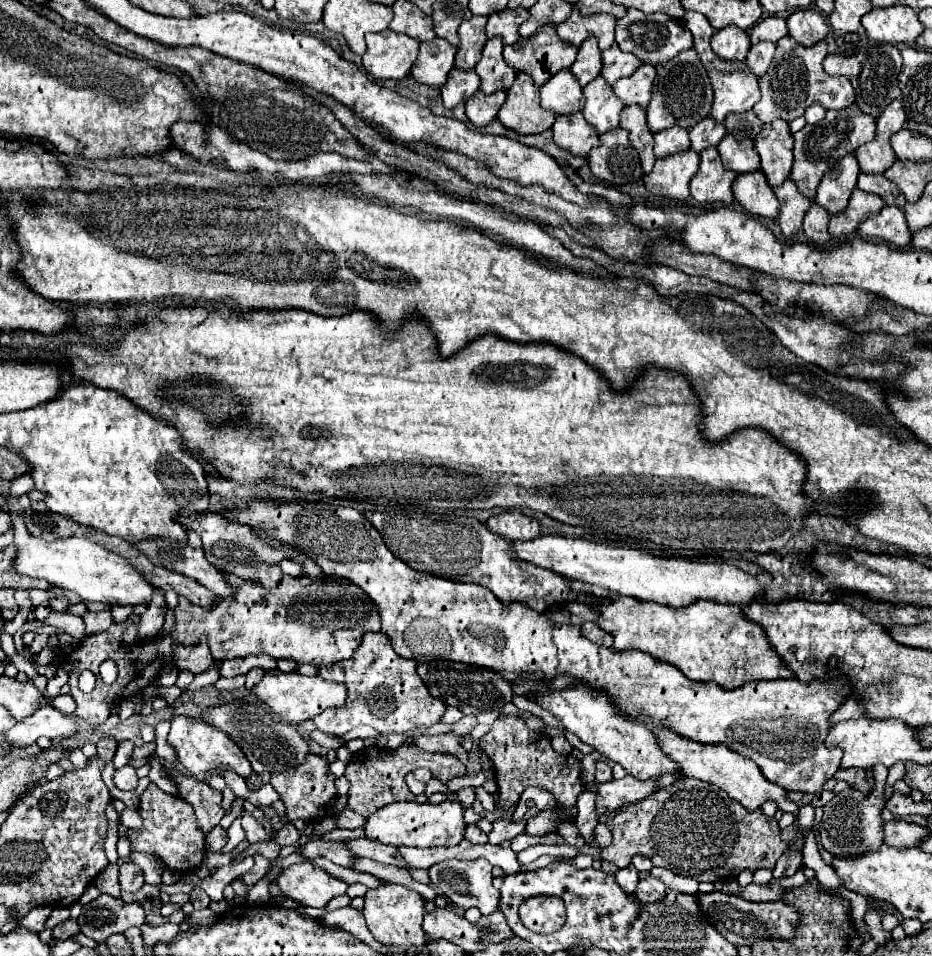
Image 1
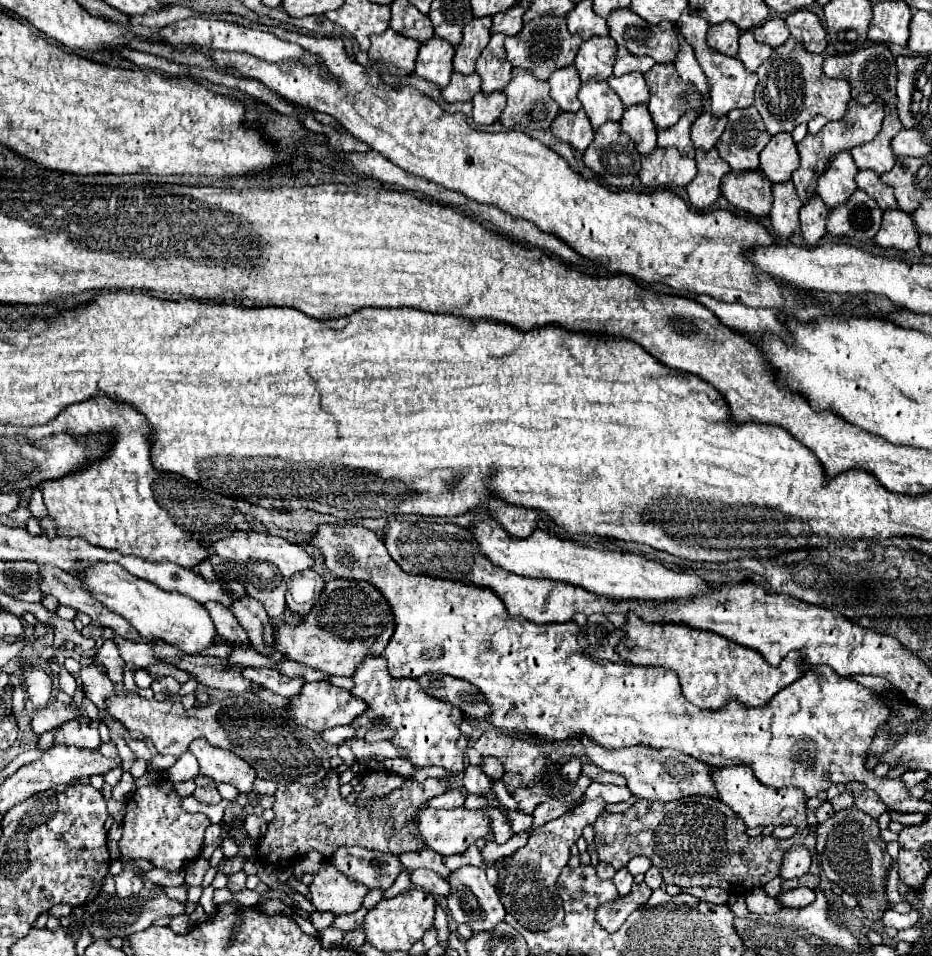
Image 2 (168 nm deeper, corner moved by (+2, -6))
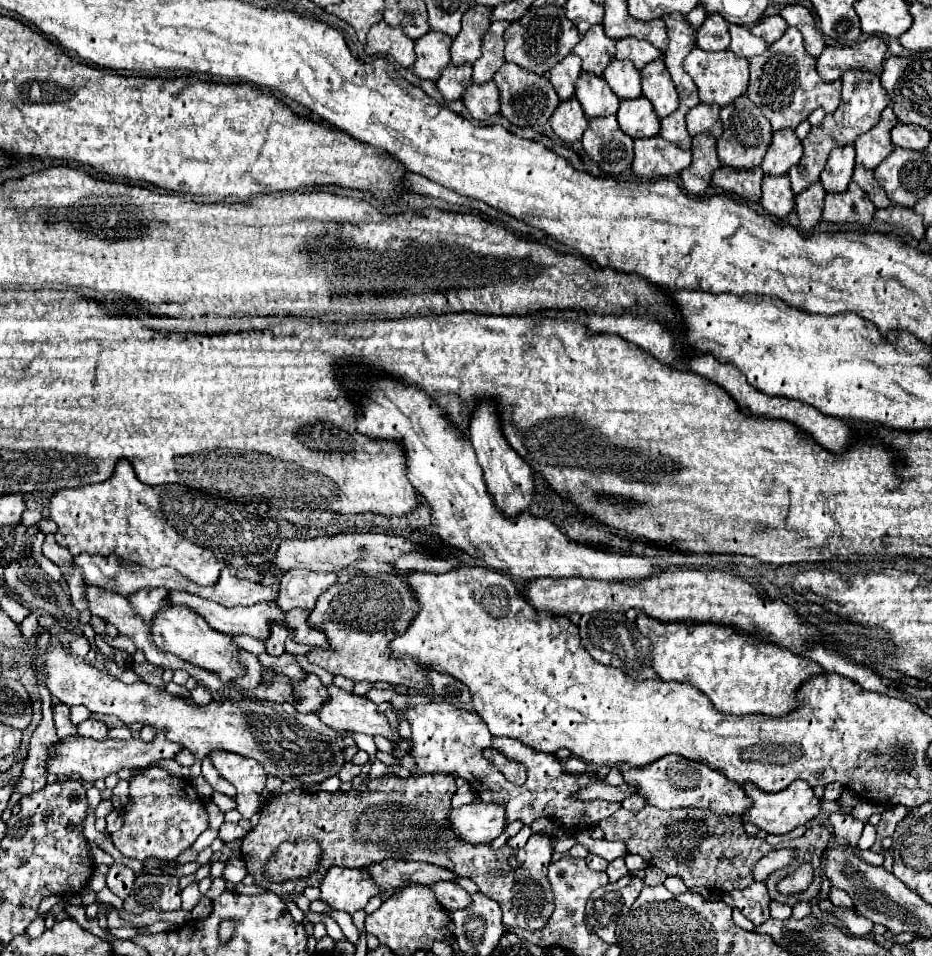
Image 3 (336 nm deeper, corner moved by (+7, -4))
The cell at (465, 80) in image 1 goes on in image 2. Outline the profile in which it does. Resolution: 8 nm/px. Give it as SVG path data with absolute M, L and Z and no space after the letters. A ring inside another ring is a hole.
M453 73L449 85L441 91L441 97L447 103L457 103L457 101L471 101L473 95L479 93L479 75L463 75L463 73Z

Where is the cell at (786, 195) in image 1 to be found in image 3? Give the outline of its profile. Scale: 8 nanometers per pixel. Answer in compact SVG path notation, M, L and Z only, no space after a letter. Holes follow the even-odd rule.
M766 175L762 181L760 203L772 217L778 219L786 217L794 209L794 193L790 189L788 175L780 175L780 177Z

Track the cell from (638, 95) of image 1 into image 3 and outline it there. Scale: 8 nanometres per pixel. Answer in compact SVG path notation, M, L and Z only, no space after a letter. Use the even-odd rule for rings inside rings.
M612 59L604 71L604 79L620 99L636 99L642 95L640 71L626 59Z

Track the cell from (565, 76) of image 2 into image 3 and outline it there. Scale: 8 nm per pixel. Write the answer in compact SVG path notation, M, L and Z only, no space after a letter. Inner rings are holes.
M576 53L566 55L552 71L550 71L550 81L562 101L570 99L574 95L574 83L580 75L580 57Z

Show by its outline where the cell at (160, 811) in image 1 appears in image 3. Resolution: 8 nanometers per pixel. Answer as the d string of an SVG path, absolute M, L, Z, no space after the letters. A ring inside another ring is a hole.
M148 767L134 771L130 777L130 801L124 807L124 825L112 833L114 847L130 859L176 859L188 849L202 831L208 829L208 813L200 801L194 785L186 779L170 775L162 767Z

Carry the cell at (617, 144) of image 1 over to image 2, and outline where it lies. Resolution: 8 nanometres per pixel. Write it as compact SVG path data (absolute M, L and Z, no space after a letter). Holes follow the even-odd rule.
M605 123L599 131L595 131L595 139L587 147L583 155L585 165L599 177L599 181L613 189L629 187L641 171L641 155L633 147L633 143L623 135L619 123Z

